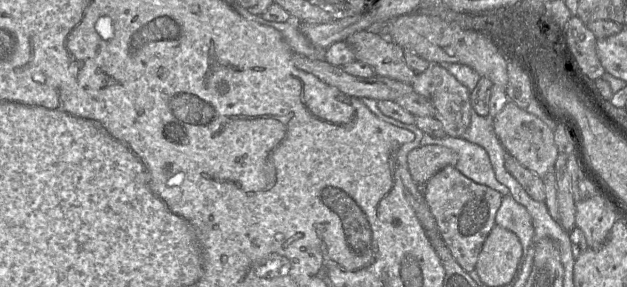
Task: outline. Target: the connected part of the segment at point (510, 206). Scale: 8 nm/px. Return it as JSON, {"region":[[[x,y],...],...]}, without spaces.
{"region":[[[510,194],[503,196],[495,224],[515,233],[522,244],[523,253],[528,254],[534,235],[532,219],[527,209]]]}

